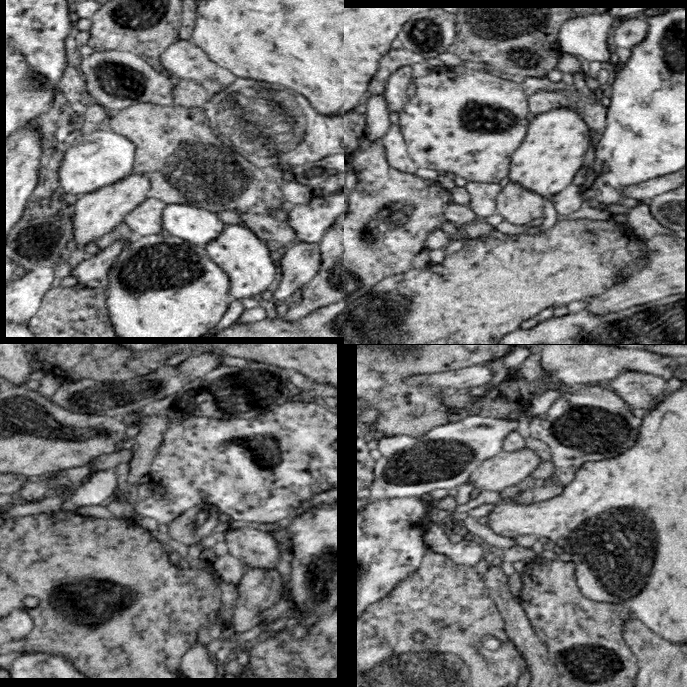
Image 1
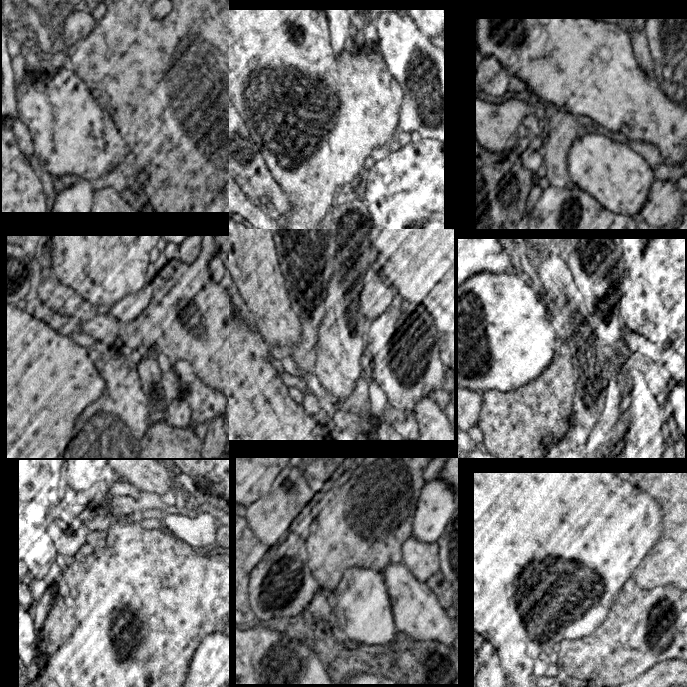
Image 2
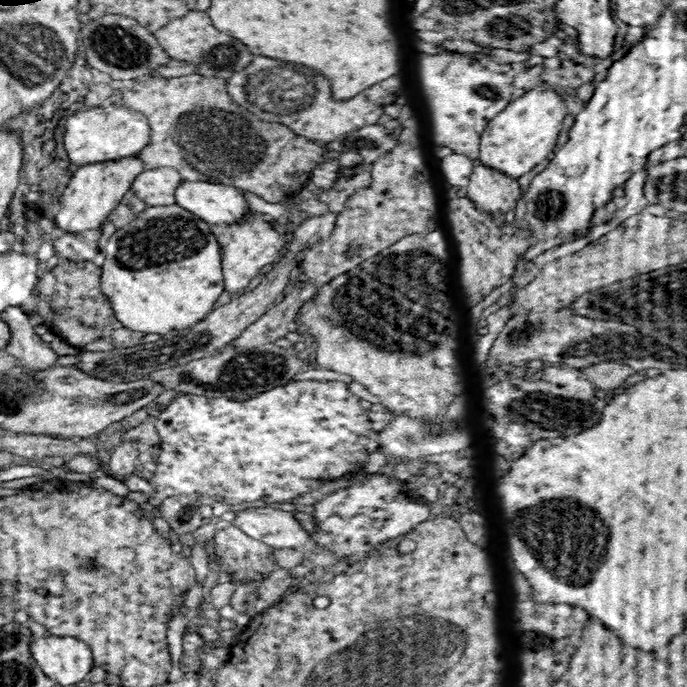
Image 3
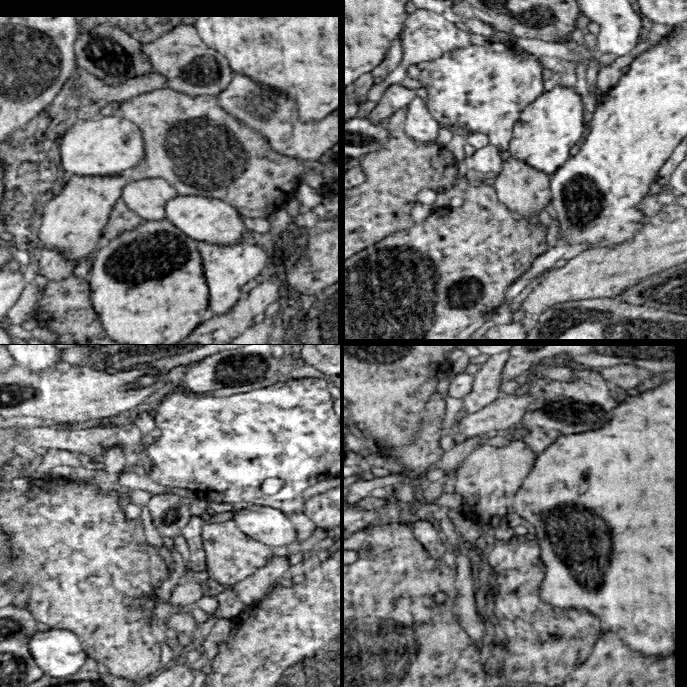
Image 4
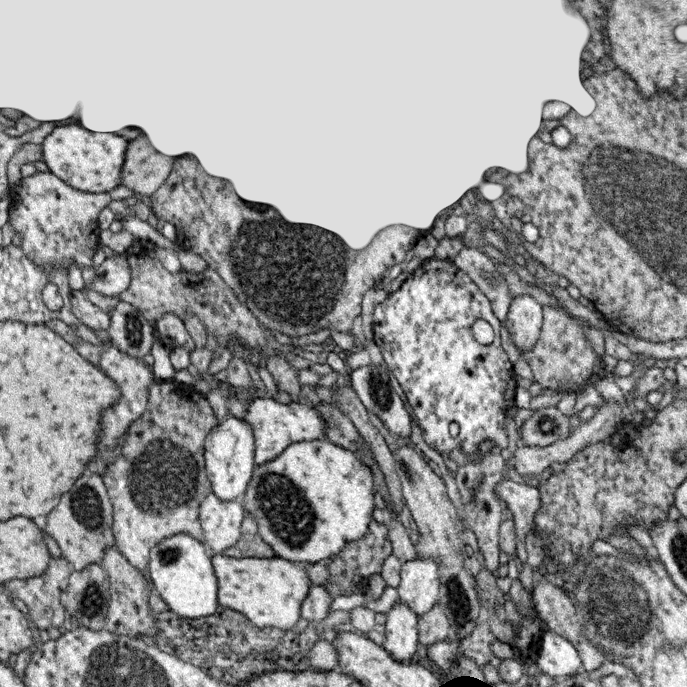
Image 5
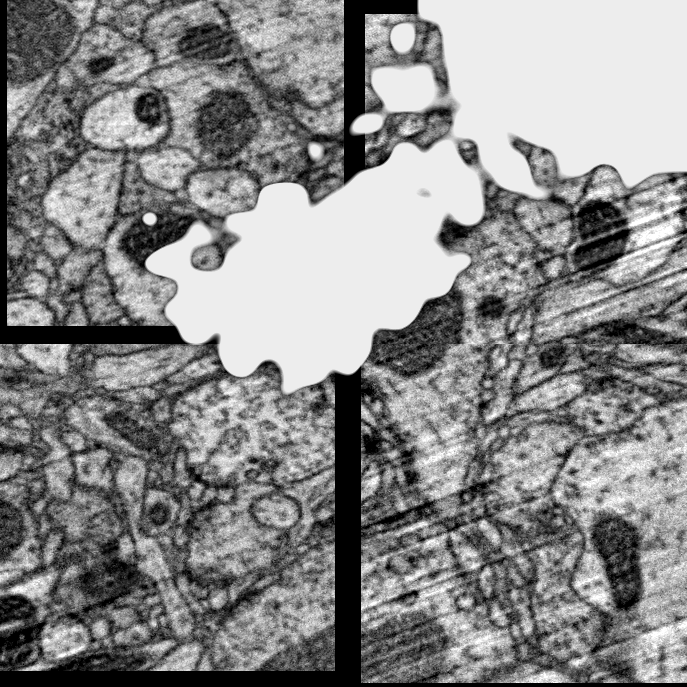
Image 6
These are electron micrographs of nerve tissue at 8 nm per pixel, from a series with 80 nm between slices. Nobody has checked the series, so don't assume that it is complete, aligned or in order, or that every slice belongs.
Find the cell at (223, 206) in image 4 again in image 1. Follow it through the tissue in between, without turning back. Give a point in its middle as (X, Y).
(182, 221)

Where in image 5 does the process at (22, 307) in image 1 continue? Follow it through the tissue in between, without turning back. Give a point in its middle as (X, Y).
(410, 685)

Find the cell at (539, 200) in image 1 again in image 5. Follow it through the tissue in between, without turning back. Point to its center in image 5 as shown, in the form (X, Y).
(149, 161)

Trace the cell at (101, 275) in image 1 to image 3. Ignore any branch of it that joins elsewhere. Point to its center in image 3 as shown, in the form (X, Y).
(81, 246)

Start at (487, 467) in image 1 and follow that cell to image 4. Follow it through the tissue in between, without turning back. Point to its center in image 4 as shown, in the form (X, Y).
(506, 411)

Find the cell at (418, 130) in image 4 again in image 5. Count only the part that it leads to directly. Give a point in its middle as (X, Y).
(112, 278)

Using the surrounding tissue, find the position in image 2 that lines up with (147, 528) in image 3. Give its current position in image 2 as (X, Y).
(87, 572)

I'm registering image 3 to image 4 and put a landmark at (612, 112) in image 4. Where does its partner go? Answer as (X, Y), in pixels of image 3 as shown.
(589, 121)

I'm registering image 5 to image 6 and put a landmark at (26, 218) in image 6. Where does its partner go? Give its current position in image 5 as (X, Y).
(306, 643)

